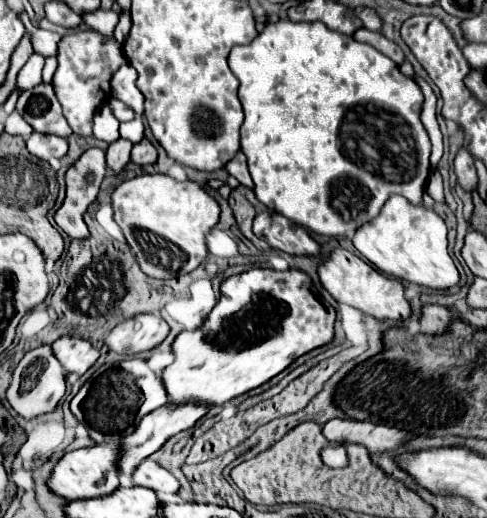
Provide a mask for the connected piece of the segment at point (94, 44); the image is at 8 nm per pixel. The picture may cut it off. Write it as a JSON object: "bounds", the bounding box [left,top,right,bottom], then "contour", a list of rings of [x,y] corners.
{"bounds":[51,30,127,136],"contour":[[[91,30],[69,32],[59,42],[57,60],[59,60],[59,66],[57,66],[57,72],[55,72],[51,84],[55,88],[63,114],[77,136],[91,136],[93,134],[93,130],[91,130],[93,116],[99,110],[99,106],[103,104],[103,100],[109,98],[107,94],[111,90],[109,88],[111,76],[117,72],[119,66],[123,66],[127,62],[123,48],[117,40],[109,40]]]}

